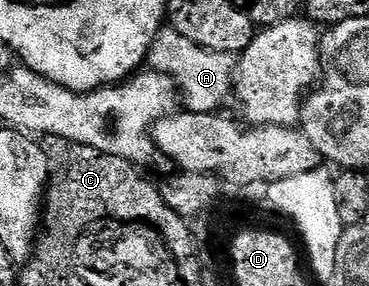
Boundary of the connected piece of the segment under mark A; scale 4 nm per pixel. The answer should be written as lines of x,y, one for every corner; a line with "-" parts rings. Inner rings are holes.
165,26
160,29
159,35
156,36
152,43
152,49
148,51
147,67
154,72
166,74
173,82
176,83
179,95
182,97
182,104
190,112
211,112
219,113
220,108
227,102
228,98
233,95
233,81
236,75
237,57
227,52
211,52
194,42
190,38
182,38
178,30
171,26

